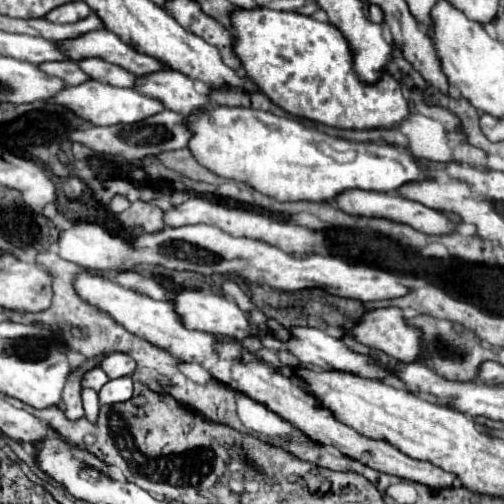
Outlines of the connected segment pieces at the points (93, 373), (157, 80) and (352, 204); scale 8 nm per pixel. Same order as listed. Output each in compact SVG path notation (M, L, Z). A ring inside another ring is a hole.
M96 366L96 368L92 368L92 370L88 370L88 372L84 372L82 374L82 386L84 388L92 388L92 390L100 390L106 382L108 382L108 376Z
M158 70L154 74L138 76L134 90L160 100L166 110L174 110L182 116L188 116L196 108L212 106L208 96L196 90L194 80L176 70Z
M344 190L342 194L336 194L332 198L332 204L338 210L342 210L344 214L350 214L350 216L386 218L386 220L392 220L392 222L398 222L398 224L408 224L414 230L420 230L424 234L450 234L458 226L458 218L436 212L436 210L430 210L430 208L418 204L418 202L406 200L406 198L402 198L398 194L392 194L392 192L390 194L370 194L368 190Z

